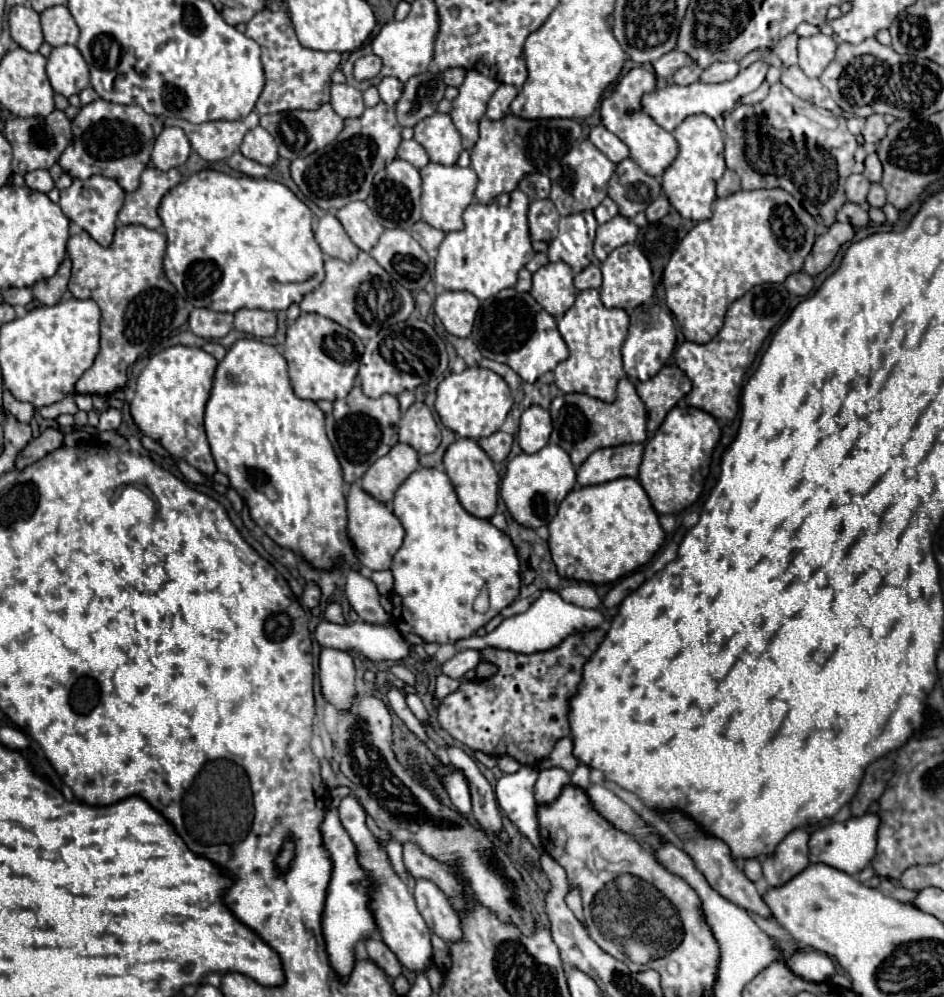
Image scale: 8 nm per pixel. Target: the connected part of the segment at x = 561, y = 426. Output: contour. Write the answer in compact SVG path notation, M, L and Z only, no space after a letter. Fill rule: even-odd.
M627 379L619 381L617 399L611 405L605 401L593 399L589 395L569 393L569 395L555 397L549 411L553 419L551 443L563 447L575 467L579 467L597 449L613 447L619 443L645 443L647 441L647 431L645 431L647 411L635 387Z

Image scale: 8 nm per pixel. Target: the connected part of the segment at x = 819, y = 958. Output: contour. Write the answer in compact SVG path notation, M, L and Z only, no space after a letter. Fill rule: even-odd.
M797 949L789 959L787 967L805 981L829 981L835 975L835 965L829 955L809 949Z

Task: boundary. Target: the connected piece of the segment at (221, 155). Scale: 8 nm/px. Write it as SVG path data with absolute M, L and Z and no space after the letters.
M253 111L243 121L207 121L193 125L189 121L177 121L191 141L191 147L209 163L229 159L241 145L245 133L259 125L259 115Z

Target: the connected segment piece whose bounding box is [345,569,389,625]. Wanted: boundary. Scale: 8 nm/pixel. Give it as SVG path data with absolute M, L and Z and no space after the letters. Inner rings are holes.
M349 569L347 571L347 583L345 583L345 595L355 609L355 613L365 621L373 625L387 625L389 615L381 607L381 597L375 587L375 583L367 577L363 577L359 571Z

